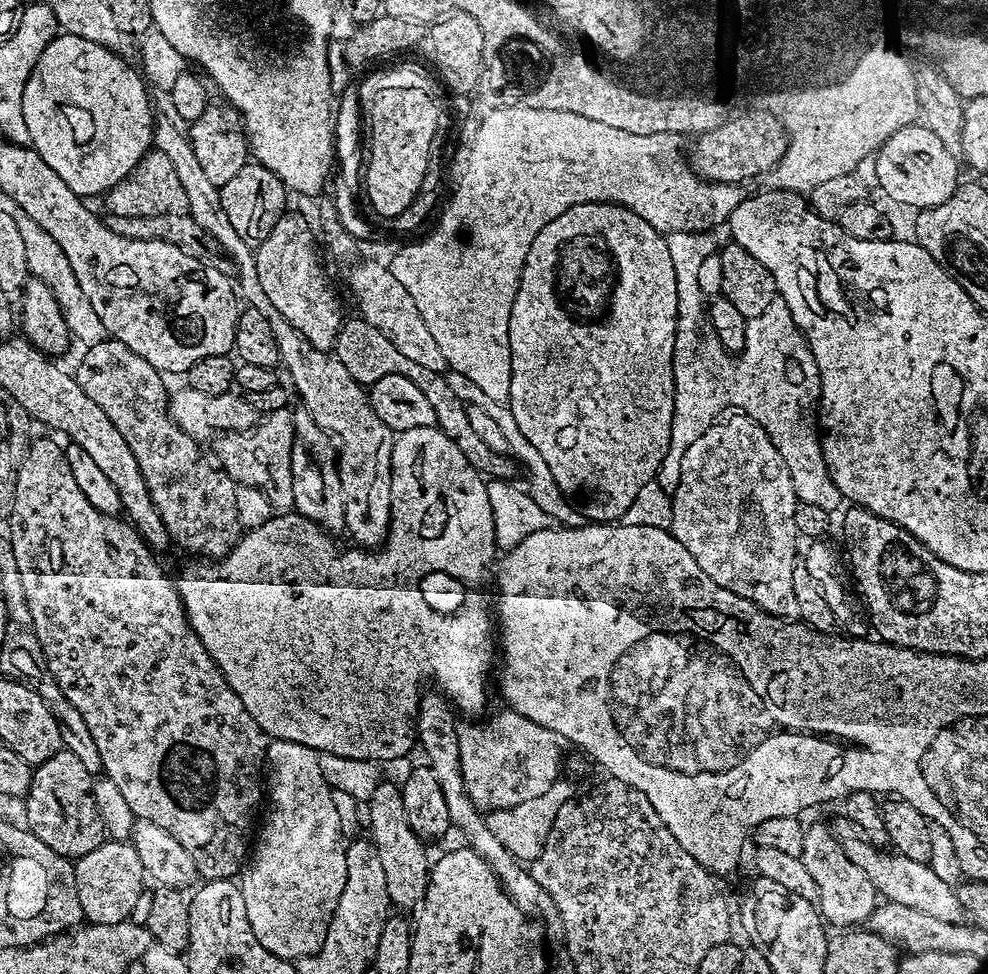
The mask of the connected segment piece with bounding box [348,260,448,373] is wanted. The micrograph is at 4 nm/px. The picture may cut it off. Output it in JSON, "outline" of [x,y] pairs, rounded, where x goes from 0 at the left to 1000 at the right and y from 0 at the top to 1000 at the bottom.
{"outline":[[[381,267],[359,271],[355,272],[357,275],[352,283],[352,296],[364,315],[363,323],[366,328],[374,331],[379,339],[387,339],[387,343],[391,343],[391,347],[395,347],[395,351],[399,351],[399,355],[411,363],[411,368],[423,372],[423,376],[431,376],[431,380],[448,383],[453,378],[451,368],[447,359],[443,359],[443,351],[439,351],[439,343],[435,343],[423,314],[419,314],[419,306],[415,306],[411,294],[399,285],[396,274],[392,270],[384,271]]]}

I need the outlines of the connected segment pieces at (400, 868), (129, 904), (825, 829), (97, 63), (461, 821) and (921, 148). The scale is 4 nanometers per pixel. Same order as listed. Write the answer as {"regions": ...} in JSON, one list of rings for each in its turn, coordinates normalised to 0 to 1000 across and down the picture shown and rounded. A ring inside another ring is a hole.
{"regions":[[[[387,803],[371,821],[372,850],[377,853],[377,867],[381,870],[383,894],[391,897],[391,914],[394,925],[405,932],[420,933],[426,927],[433,913],[435,898],[435,879],[430,863],[427,863],[415,852],[411,844],[411,832],[407,828],[406,806]]],[[[106,862],[90,877],[78,880],[74,891],[80,929],[90,948],[115,950],[136,938],[134,936],[142,924],[148,898],[139,874],[131,863]]],[[[818,846],[812,860],[812,873],[809,877],[810,884],[816,889],[820,901],[824,901],[824,910],[828,912],[828,922],[825,927],[830,933],[830,939],[839,950],[868,951],[878,946],[879,940],[889,927],[889,917],[885,906],[856,881],[856,873],[842,855],[841,849],[835,846]]],[[[58,35],[47,51],[43,51],[22,92],[22,121],[26,121],[30,151],[82,203],[108,198],[110,193],[135,177],[139,166],[156,148],[156,124],[154,111],[150,108],[150,94],[146,91],[147,83],[126,60],[107,47],[87,43],[87,39]]],[[[444,708],[430,709],[425,716],[425,724],[421,726],[421,751],[419,753],[419,764],[429,775],[428,783],[443,799],[443,807],[447,811],[447,819],[451,819],[451,832],[455,835],[455,844],[461,853],[470,857],[469,866],[484,877],[496,888],[498,895],[505,901],[510,916],[517,922],[527,937],[534,943],[544,943],[551,938],[560,939],[562,932],[560,923],[553,914],[546,910],[535,892],[532,892],[527,884],[504,864],[500,852],[494,846],[491,835],[483,830],[478,822],[470,803],[470,796],[466,791],[466,747],[462,738],[463,732],[455,726],[454,720],[448,710]]],[[[923,125],[918,131],[906,136],[886,157],[887,185],[892,195],[907,209],[916,209],[922,216],[944,214],[966,199],[970,188],[968,163],[965,156],[953,150],[949,138]]]]}

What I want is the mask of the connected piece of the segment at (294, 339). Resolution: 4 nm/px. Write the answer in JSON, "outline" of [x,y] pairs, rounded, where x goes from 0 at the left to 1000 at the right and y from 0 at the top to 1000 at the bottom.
{"outline":[[[212,192],[211,199],[192,197],[188,201],[191,222],[209,236],[209,240],[220,251],[233,266],[239,270],[237,292],[241,304],[250,315],[261,318],[265,326],[269,326],[273,335],[273,343],[277,343],[277,351],[281,353],[281,363],[285,378],[291,381],[300,402],[304,406],[307,422],[313,423],[323,439],[327,439],[337,449],[342,457],[342,484],[346,499],[346,524],[348,525],[348,546],[355,557],[365,565],[381,565],[392,555],[393,537],[397,534],[395,520],[395,491],[397,490],[397,454],[399,445],[387,433],[376,419],[373,403],[369,395],[362,393],[342,372],[339,364],[326,361],[314,355],[285,322],[273,306],[265,298],[265,290],[261,290],[261,273],[256,252],[249,249],[233,232],[233,224],[229,224],[229,216],[225,216],[223,194]]]}

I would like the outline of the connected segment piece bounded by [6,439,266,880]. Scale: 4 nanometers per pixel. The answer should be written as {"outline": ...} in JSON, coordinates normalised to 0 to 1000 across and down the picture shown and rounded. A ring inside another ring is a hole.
{"outline":[[[33,451],[29,455],[28,465],[24,467],[16,488],[12,526],[6,535],[6,549],[14,561],[14,577],[18,577],[18,589],[22,589],[22,606],[26,606],[26,622],[30,622],[32,642],[43,663],[45,684],[71,721],[71,725],[75,725],[75,729],[83,733],[83,741],[87,741],[91,758],[95,758],[95,766],[99,766],[104,796],[113,801],[119,811],[123,811],[123,819],[128,819],[138,841],[156,844],[156,848],[168,852],[168,856],[172,856],[172,860],[176,860],[176,864],[180,864],[180,869],[184,869],[184,873],[192,877],[196,889],[206,903],[235,903],[242,900],[249,886],[253,863],[257,858],[255,841],[259,838],[259,829],[262,828],[263,821],[265,825],[263,789],[265,793],[269,784],[269,757],[256,741],[255,734],[247,728],[235,705],[224,693],[223,687],[211,675],[211,668],[195,651],[190,633],[186,631],[182,609],[158,580],[158,575],[154,572],[157,571],[155,564],[146,557],[146,553],[139,548],[133,537],[124,533],[116,534],[113,530],[104,530],[85,510],[81,497],[82,494],[72,487],[64,459],[60,460],[53,452]]]}

